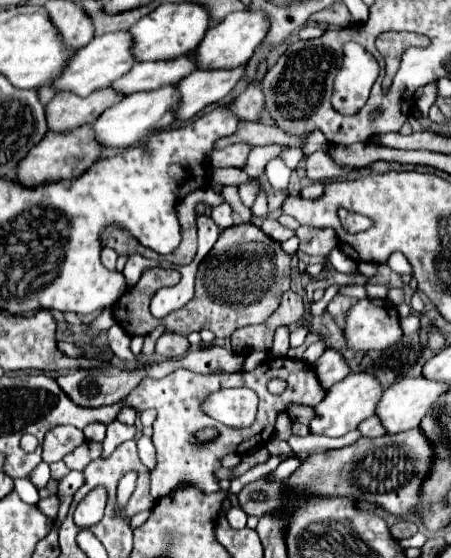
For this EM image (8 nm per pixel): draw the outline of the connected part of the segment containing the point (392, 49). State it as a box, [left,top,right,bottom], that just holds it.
[376,33,430,93]

